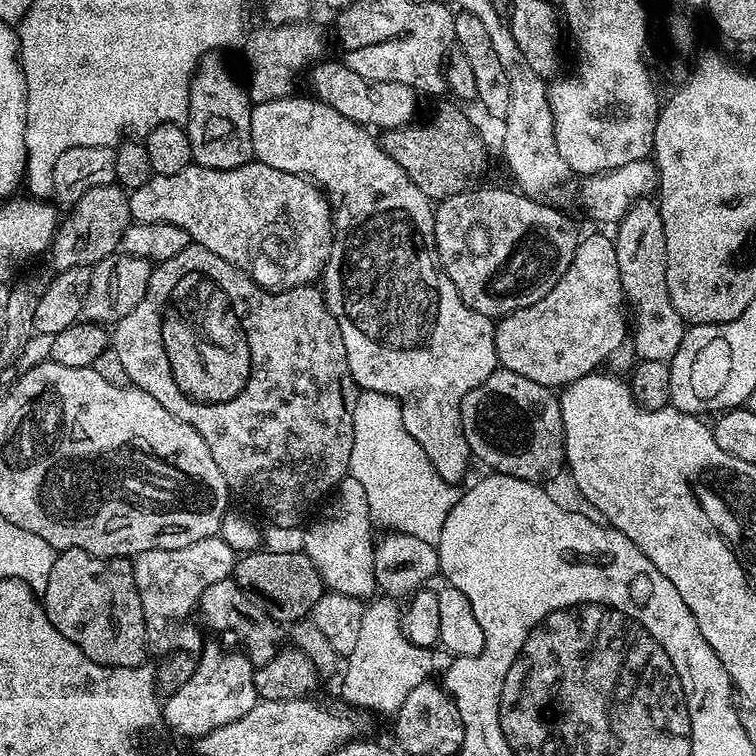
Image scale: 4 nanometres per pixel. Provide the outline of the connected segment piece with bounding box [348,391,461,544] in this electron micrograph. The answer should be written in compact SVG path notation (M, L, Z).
M361 391L359 395L351 405L354 442L348 470L366 490L373 521L384 530L405 532L436 544L450 510L460 500L461 489L437 474L423 446L406 430L400 401L381 392Z

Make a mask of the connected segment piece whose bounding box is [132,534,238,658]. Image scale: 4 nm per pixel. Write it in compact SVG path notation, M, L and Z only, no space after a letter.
M219 534L190 542L190 546L178 550L146 550L135 557L132 573L142 598L148 643L157 657L163 658L169 652L201 651L199 630L192 624L184 624L184 619L197 611L200 596L206 589L231 577L237 559L238 553Z

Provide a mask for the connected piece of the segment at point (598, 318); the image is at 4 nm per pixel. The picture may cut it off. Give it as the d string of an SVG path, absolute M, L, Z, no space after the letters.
M596 232L593 236L585 235L581 239L578 250L574 254L574 258L570 262L570 266L566 270L566 274L562 274L562 278L558 278L558 282L546 294L546 298L542 298L537 304L531 304L525 308L518 308L514 312L509 312L496 324L496 358L501 368L508 368L514 374L522 374L526 378L530 378L534 382L538 382L542 386L556 390L565 384L573 384L578 378L588 376L591 372L597 371L601 367L600 364L607 361L613 354L614 350L618 350L620 344L625 343L626 328L624 332L624 312L626 316L626 293L620 275L618 274L618 254L616 253L616 241L611 235L603 236L602 233Z

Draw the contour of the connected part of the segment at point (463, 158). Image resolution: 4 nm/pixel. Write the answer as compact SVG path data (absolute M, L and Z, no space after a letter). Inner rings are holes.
M452 104L442 105L433 114L432 124L413 122L403 128L389 128L382 136L386 154L402 166L414 185L433 202L469 191L488 168L488 148L483 138L476 133L475 126L455 108L457 105Z

